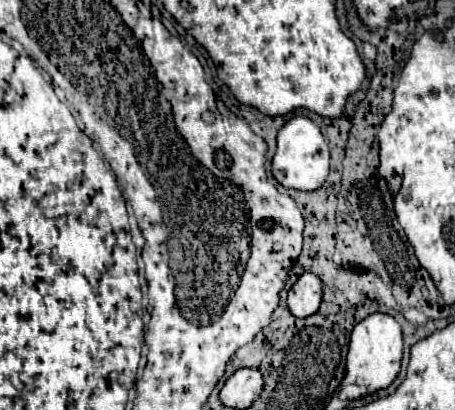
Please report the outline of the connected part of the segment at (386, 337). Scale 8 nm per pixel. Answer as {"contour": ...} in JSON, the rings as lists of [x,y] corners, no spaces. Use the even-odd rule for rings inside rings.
{"contour":[[[374,313],[368,315],[364,321],[360,321],[352,329],[352,339],[350,339],[350,349],[346,357],[346,377],[344,383],[358,383],[366,385],[368,393],[376,393],[380,389],[390,387],[390,383],[396,379],[400,371],[400,361],[402,361],[402,327],[400,323],[386,315],[386,313]]]}

